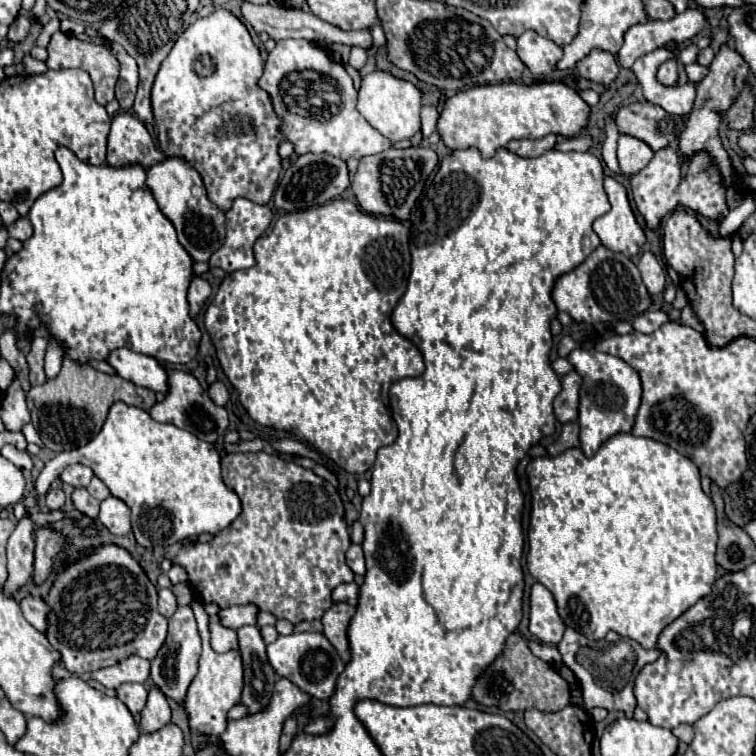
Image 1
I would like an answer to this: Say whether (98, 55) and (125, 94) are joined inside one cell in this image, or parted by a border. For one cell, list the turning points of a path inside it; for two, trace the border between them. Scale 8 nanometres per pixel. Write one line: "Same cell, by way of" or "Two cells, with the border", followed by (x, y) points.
Two cells, with the border (74, 36), (77, 40), (82, 40), (83, 42), (95, 42), (96, 44), (104, 45), (120, 61), (121, 68), (119, 80), (115, 87), (115, 99)

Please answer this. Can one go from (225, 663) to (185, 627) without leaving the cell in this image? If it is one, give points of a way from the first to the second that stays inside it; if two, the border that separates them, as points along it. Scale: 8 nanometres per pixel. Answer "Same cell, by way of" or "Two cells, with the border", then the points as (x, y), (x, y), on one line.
Two cells, with the border (185, 709), (185, 697), (188, 693), (189, 685), (196, 677), (198, 662), (201, 656), (201, 638), (190, 605)

